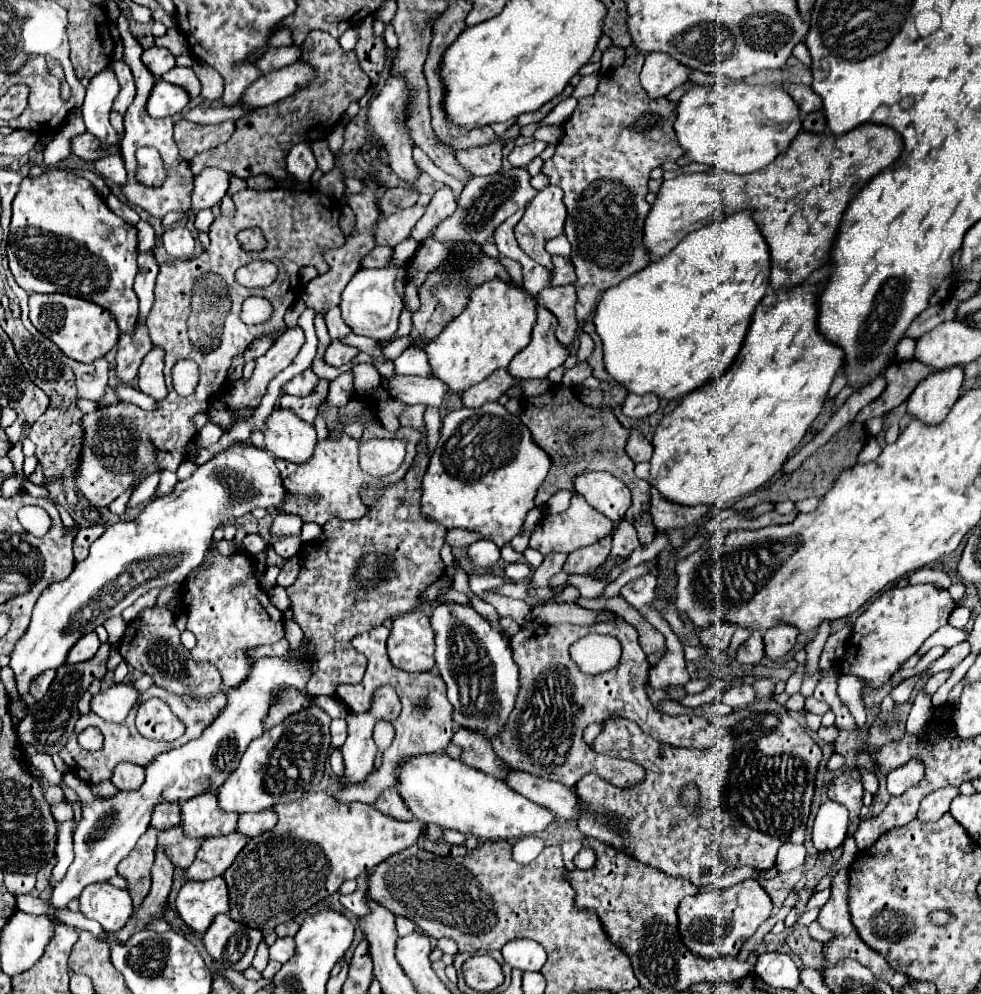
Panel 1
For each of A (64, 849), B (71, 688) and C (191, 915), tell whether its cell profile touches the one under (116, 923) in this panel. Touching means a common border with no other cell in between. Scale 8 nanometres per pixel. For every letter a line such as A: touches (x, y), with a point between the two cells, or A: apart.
A: apart
B: apart
C: apart

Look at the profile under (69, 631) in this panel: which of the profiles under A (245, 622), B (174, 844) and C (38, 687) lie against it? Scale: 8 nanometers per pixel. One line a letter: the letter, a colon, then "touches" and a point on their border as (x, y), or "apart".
A: touches (206, 549)
B: apart
C: touches (38, 675)

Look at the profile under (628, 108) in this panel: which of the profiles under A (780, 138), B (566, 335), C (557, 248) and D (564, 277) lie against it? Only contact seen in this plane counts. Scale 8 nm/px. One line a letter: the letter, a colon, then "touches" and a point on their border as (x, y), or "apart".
A: touches (675, 132)
B: touches (575, 306)
C: touches (568, 242)
D: touches (574, 268)

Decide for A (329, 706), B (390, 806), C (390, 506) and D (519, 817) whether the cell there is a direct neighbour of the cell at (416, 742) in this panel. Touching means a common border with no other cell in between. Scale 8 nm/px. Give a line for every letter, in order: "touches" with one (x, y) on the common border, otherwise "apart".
A: touches (343, 702)
B: touches (382, 791)
C: touches (362, 654)
D: touches (415, 756)

